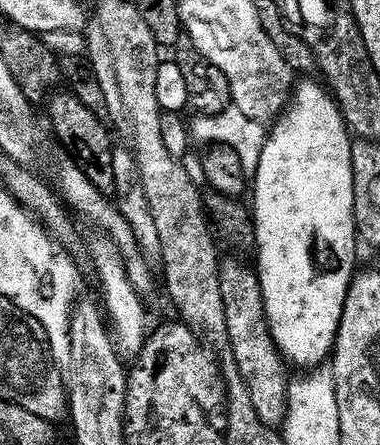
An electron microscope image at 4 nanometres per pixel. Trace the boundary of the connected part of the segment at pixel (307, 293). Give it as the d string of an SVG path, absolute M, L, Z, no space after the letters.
M309 77L302 78L305 79L296 84L291 92L291 98L284 111L277 116L275 122L268 128L267 134L265 136L265 144L263 149L259 153L259 165L252 172L251 175L251 195L253 191L253 203L251 202L251 214L253 216L253 228L255 229L255 237L257 238L257 245L255 248L255 256L257 255L257 265L255 264L255 272L257 275L257 280L261 286L261 292L263 293L263 305L265 306L265 316L269 322L269 332L271 337L275 341L277 350L280 351L282 360L286 364L301 367L297 369L316 369L326 362L330 358L331 352L337 342L337 326L341 320L341 314L343 313L343 305L345 304L345 294L349 288L349 282L353 280L355 274L355 266L353 267L353 262L357 259L357 247L359 248L359 240L357 238L357 222L353 219L353 170L351 169L351 132L345 125L345 118L342 117L341 111L337 107L337 100L333 98L332 94L320 82L312 83Z

